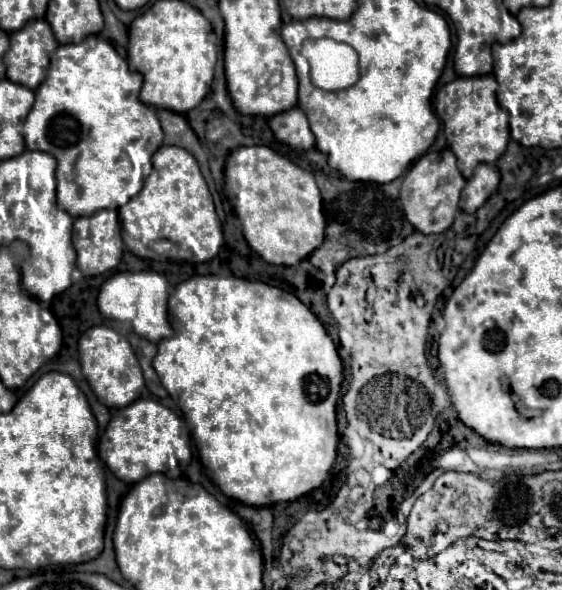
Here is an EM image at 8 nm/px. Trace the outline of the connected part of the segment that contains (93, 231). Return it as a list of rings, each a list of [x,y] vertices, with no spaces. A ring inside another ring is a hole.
[[[101,210],[97,214],[77,218],[73,230],[73,248],[77,252],[77,268],[85,276],[99,276],[107,270],[116,268],[123,254],[121,224],[119,224],[117,210]]]

